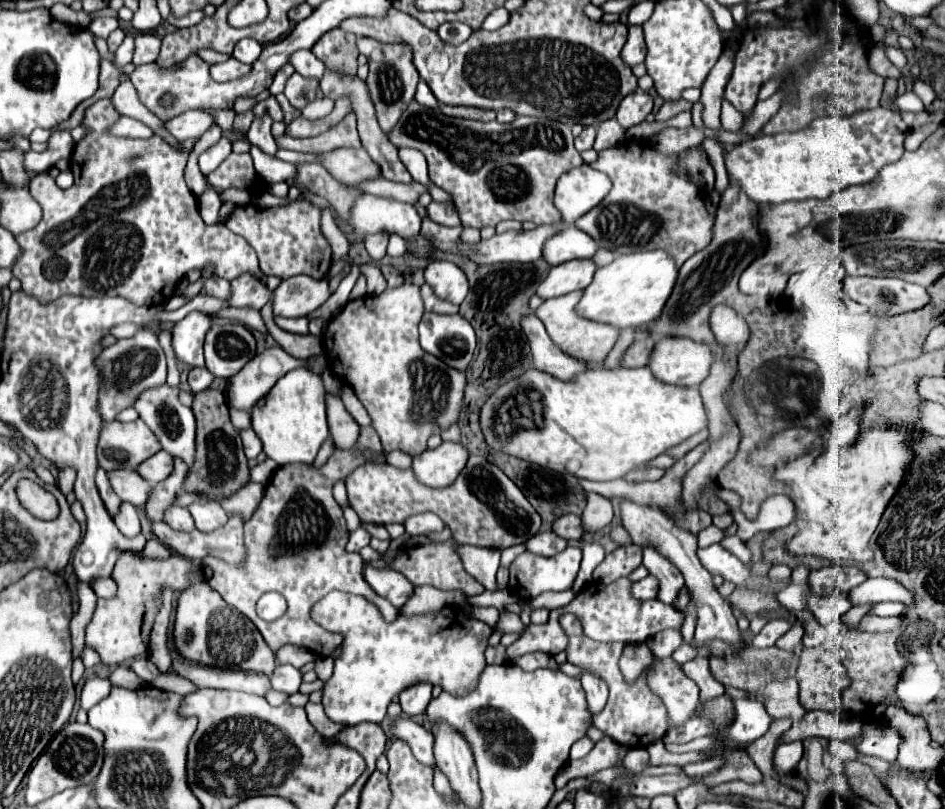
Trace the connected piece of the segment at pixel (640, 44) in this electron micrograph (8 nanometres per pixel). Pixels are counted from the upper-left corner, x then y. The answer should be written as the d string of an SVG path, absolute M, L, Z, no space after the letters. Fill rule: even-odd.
M630 25L628 27L628 41L622 51L622 59L634 67L636 63L642 63L646 57L646 43L644 43L644 33L640 25Z

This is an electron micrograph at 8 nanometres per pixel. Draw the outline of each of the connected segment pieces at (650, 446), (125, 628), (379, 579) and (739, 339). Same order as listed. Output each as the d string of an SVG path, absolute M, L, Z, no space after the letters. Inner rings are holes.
M598 367L578 373L570 381L554 379L550 373L538 369L528 369L524 375L500 385L480 409L480 429L490 449L590 481L612 481L624 477L632 469L686 441L706 425L708 417L698 389L662 383L654 379L648 367Z
M126 553L122 559L118 559L112 571L112 579L118 583L118 595L110 601L98 599L94 617L86 629L86 645L100 655L104 665L118 667L120 663L148 651L154 615L160 607L160 587L164 585L172 591L184 591L186 587L194 585L196 579L190 575L192 567L194 563L182 559L180 555L172 555L164 561L152 561L140 559L140 553Z
M366 563L364 567L364 579L378 595L388 599L396 609L402 607L414 591L414 585L402 573L392 569L376 569L370 563Z
M716 305L710 315L710 327L716 335L718 343L724 343L726 347L740 345L748 339L750 329L744 323L744 319L728 305Z

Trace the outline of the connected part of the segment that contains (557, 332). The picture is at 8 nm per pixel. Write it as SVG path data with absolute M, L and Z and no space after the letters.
M580 291L562 295L562 297L554 297L550 301L544 301L534 313L544 323L554 345L558 349L562 349L566 355L570 355L578 361L584 361L584 363L602 363L618 339L618 329L574 315L574 305L578 303L580 297L582 297Z

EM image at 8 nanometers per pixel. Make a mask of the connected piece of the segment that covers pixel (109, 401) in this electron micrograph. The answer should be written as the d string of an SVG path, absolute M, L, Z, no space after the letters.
M142 329L130 339L118 339L114 345L106 347L98 359L100 369L100 415L104 421L114 421L116 415L130 407L132 401L146 389L162 385L166 381L166 357L158 343L156 333Z

